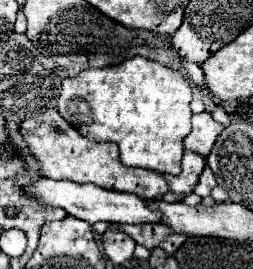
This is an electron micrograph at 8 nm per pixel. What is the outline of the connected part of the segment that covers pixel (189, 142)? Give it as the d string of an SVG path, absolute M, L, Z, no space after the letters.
M204 111L200 115L194 115L192 117L192 133L184 139L184 147L188 151L196 151L196 153L208 157L216 137L222 133L222 129L224 129L224 125L216 123L210 113Z

